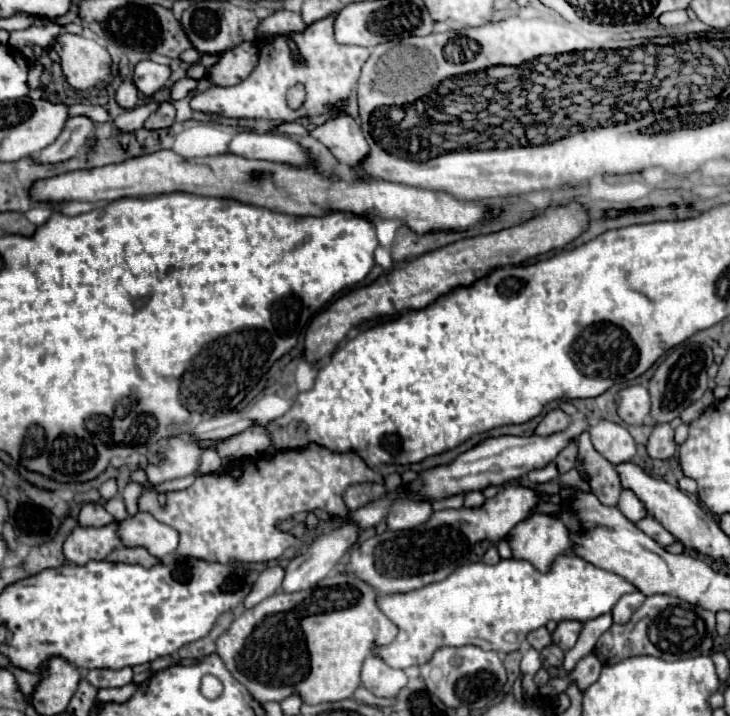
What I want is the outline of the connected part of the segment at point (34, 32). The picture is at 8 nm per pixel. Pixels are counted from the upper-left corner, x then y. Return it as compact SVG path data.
M49 22L47 26L43 28L37 28L37 26L31 26L27 30L21 30L21 32L15 32L15 44L11 44L13 48L21 50L25 46L31 46L31 48L47 48L51 44L51 40L61 34L65 28L63 26L57 26L53 22Z

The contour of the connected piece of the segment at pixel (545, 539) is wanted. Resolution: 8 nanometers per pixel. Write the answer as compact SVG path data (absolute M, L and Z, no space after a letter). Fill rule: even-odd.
M537 514L519 522L507 542L511 544L513 558L527 560L541 572L547 572L559 554L573 552L567 526L551 514Z

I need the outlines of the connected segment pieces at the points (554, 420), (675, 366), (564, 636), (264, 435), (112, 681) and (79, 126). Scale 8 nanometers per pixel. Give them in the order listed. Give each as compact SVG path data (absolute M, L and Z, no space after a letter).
M551 410L541 422L539 422L539 426L535 428L535 434L539 434L539 436L551 436L551 434L555 434L555 432L561 432L561 430L565 430L567 426L569 426L569 422L571 422L571 418L563 412L563 410Z
M683 342L667 352L665 360L655 370L651 382L649 382L649 394L651 394L651 418L655 422L671 422L677 418L689 404L697 402L705 390L711 388L711 382L707 378L707 368L713 364L713 352L705 344L693 344Z
M565 620L557 626L557 630L553 632L553 642L561 648L561 650L571 650L573 644L577 642L577 636L581 632L581 622L575 620Z
M251 424L247 430L221 440L215 448L223 462L237 460L241 456L259 456L271 446L271 436L263 424Z
M121 668L121 670L89 670L85 674L85 680L89 680L97 688L119 688L129 684L133 678L131 668Z
M85 116L69 118L65 128L61 130L61 136L51 146L41 150L39 156L33 160L41 162L41 164L65 162L79 154L79 150L85 146L85 140L89 138L89 134L93 130L95 130L95 124L89 118L85 118Z

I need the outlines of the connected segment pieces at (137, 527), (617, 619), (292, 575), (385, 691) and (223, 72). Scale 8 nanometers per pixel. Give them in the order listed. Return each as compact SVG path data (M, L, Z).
M137 512L119 522L117 534L123 544L137 544L157 558L173 554L179 542L179 534L171 526L157 522L147 512Z
M633 592L633 594L625 594L621 596L621 600L615 604L613 608L613 622L615 624L627 624L629 622L629 616L633 616L633 612L645 602L645 594L641 592Z
M347 524L339 530L319 536L307 550L295 556L285 568L285 580L281 584L283 592L299 592L323 580L341 556L357 542L359 528Z
M371 656L365 660L361 680L367 690L381 698L395 698L397 692L407 684L405 672L387 666L379 656Z
M243 42L241 46L221 54L219 60L207 68L207 78L215 86L235 86L251 74L255 64L257 48L251 42Z

